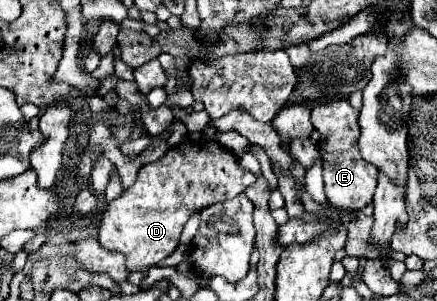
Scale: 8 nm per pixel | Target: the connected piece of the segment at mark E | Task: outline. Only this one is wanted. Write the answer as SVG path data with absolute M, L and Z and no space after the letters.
M332 101L332 103L316 103L312 107L312 125L320 131L320 155L324 163L324 189L326 197L334 207L344 209L362 209L366 203L372 201L374 187L376 187L376 173L374 165L362 161L358 153L358 109L354 109L348 101Z

